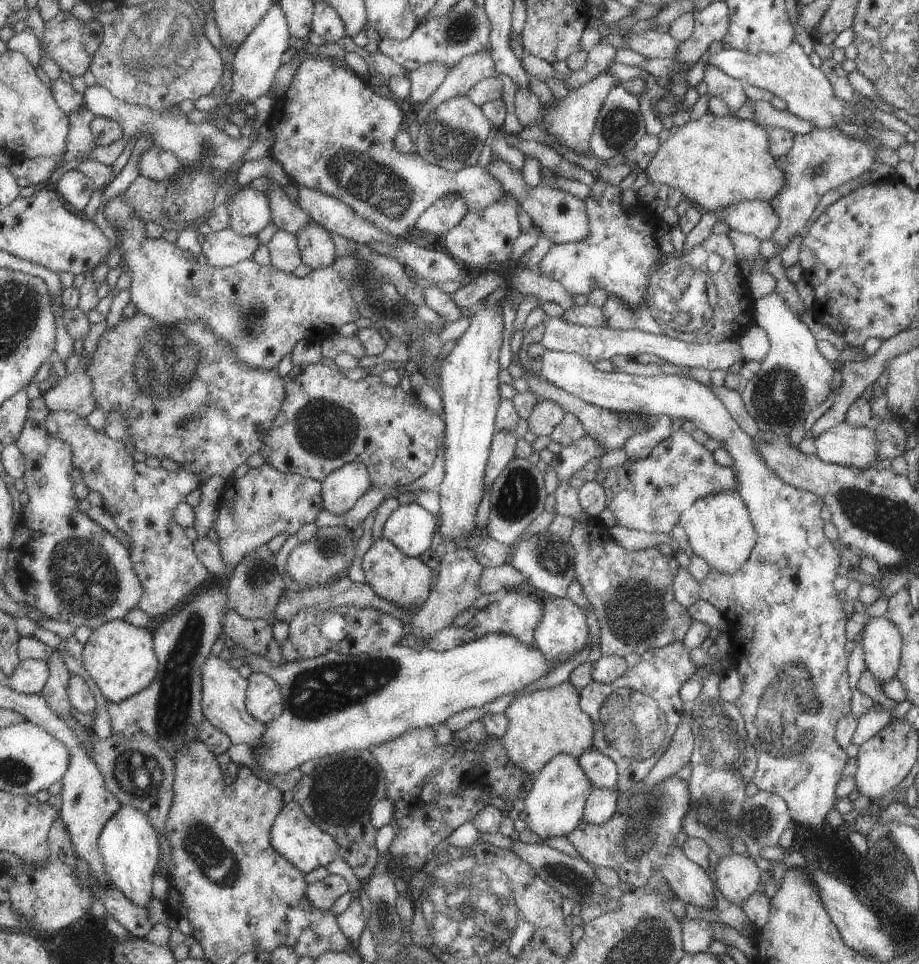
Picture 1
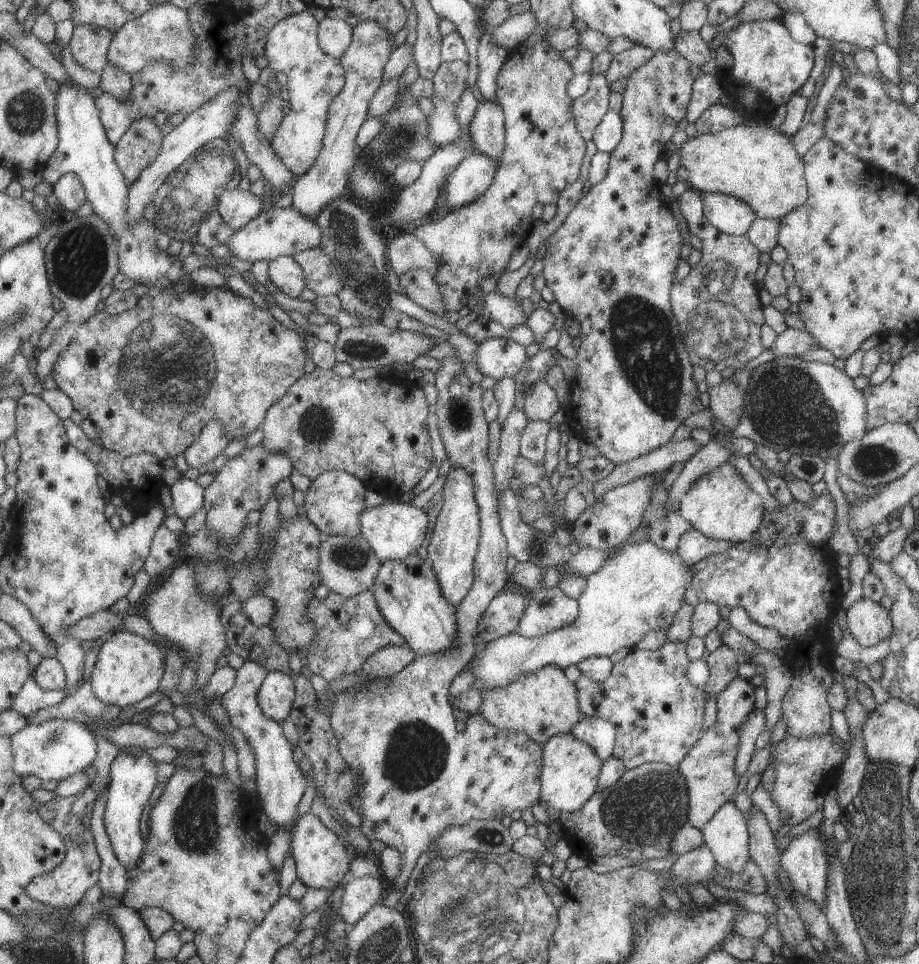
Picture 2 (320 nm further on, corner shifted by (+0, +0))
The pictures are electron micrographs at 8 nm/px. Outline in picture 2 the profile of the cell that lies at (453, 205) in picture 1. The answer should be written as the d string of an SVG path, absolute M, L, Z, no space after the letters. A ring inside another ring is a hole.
M471 153L447 178L445 202L457 208L473 202L491 184L498 162L483 153Z

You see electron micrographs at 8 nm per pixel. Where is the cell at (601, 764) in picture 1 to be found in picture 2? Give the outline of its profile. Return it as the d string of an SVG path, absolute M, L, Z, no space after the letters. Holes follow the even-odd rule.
M581 716L570 728L570 733L595 750L601 760L612 754L615 738L615 726L611 721L594 716Z

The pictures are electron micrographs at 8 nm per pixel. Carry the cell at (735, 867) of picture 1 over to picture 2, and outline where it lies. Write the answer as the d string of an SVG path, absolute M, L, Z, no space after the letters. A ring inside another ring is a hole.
M733 800L721 803L715 814L700 830L702 842L708 846L714 861L730 873L742 871L749 860L748 827L745 816Z

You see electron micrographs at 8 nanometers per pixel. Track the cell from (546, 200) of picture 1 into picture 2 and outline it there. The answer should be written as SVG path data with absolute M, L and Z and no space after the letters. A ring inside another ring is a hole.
M482 98L467 128L474 144L473 152L486 154L499 164L505 146L505 115L500 104Z

